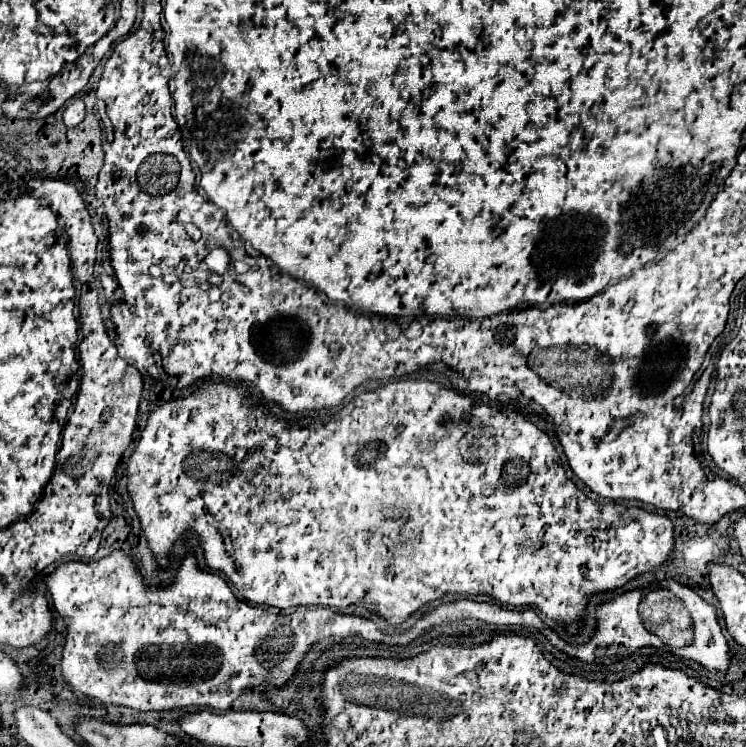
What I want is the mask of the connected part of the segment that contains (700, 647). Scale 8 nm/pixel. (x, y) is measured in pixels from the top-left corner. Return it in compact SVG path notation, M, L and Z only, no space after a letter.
M664 579L660 587L664 587L664 589L658 589L658 591L666 591L668 589L668 591L674 593L674 595L670 593L670 599L676 599L676 597L684 599L684 605L692 613L692 621L694 621L694 643L691 646L675 650L674 655L676 657L688 657L688 659L696 663L702 663L702 667L706 667L708 671L726 671L728 665L730 665L730 655L728 655L726 637L722 635L722 627L720 627L718 617L716 617L716 609L712 605L708 605L706 601L702 601L690 587L684 587L684 585L680 585L680 583L672 581L672 579L670 581Z

